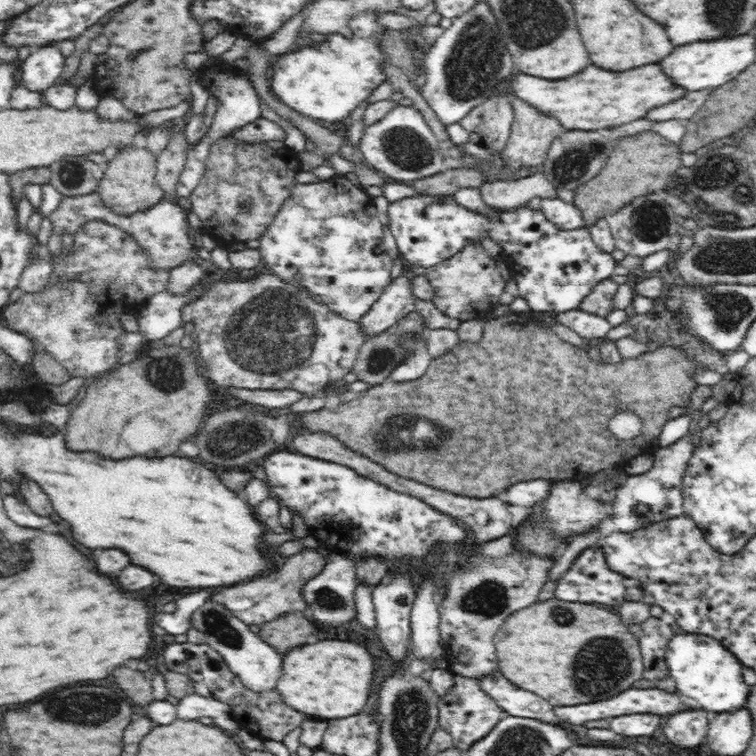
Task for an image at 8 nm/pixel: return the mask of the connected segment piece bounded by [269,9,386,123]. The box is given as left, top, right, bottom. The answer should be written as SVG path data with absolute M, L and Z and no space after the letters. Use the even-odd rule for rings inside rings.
M366 9L356 13L349 21L350 38L328 34L330 38L316 48L302 47L302 50L280 55L273 66L269 87L282 104L312 120L340 122L348 120L352 110L386 80L380 68L386 58L376 40L376 36L384 32L378 24L378 14L374 14L374 9Z

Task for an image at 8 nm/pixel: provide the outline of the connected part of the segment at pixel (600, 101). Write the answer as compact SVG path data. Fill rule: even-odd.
M658 64L640 66L628 72L610 72L598 66L586 68L578 76L570 76L570 80L538 80L536 76L518 74L512 84L514 95L522 100L530 100L529 104L542 108L542 113L558 116L565 129L596 131L601 128L612 129L628 122L642 118L648 110L656 106L664 106L674 102L686 94L684 88L674 86L660 70Z

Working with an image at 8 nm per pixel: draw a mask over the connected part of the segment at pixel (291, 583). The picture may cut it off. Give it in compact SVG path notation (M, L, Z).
M302 552L296 556L290 556L288 562L280 572L274 572L262 580L252 580L250 584L238 584L238 588L226 588L222 592L216 592L209 600L224 605L236 618L248 625L270 623L274 619L286 614L302 612L302 600L298 600L298 588L300 582L310 580L310 576L318 576L322 572L326 560L318 552Z

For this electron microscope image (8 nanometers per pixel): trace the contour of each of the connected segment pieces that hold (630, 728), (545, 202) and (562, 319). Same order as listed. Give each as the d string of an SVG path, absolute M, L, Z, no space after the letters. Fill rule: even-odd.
M638 713L611 718L610 729L622 736L658 736L660 731L660 715Z
M556 196L543 198L541 207L544 216L562 230L574 231L588 228L584 225L581 209L573 203L564 202Z
M579 308L564 313L549 311L548 315L587 340L601 340L612 328L606 319L594 313L586 313Z

